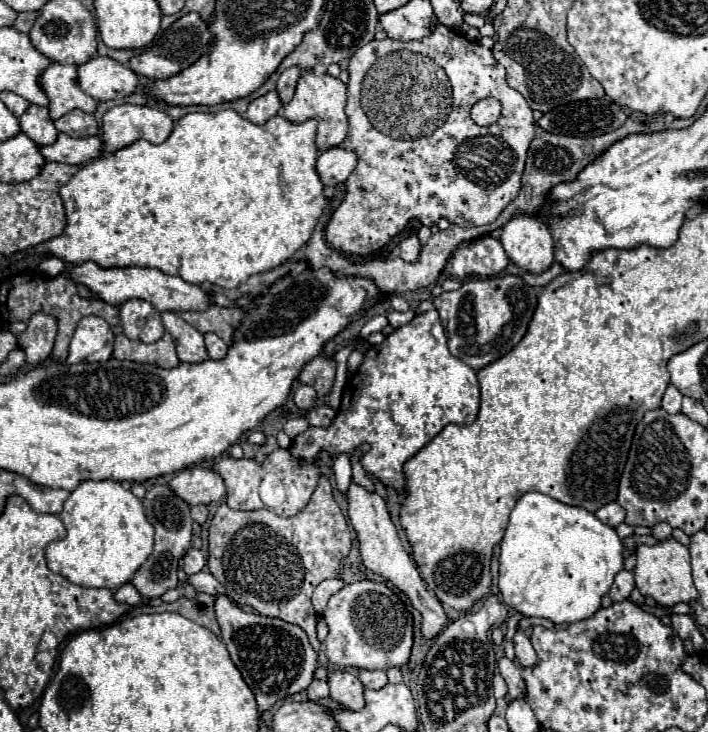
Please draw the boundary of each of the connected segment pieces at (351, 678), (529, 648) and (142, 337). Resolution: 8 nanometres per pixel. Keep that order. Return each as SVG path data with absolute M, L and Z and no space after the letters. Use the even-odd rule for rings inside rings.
M335 671L335 673L329 673L327 681L329 681L331 697L337 703L341 703L351 711L361 711L365 707L365 699L363 699L365 687L357 675L349 671Z
M517 631L513 641L515 641L515 655L517 655L517 661L521 663L521 667L533 667L533 665L537 665L539 657L537 657L537 653L535 653L529 637L523 631Z
M129 299L119 307L119 319L123 333L129 339L139 339L143 343L153 343L163 335L163 323L159 313L141 299Z

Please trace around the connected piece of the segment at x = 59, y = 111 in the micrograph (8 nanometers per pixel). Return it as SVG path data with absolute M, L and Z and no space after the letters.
M51 63L39 75L39 85L49 97L49 115L51 119L59 119L61 115L81 109L85 113L95 113L97 101L85 95L77 85L77 67Z

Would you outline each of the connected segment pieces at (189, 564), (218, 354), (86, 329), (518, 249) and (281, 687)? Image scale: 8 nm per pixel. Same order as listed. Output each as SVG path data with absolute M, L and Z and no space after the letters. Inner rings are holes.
M189 549L183 557L183 571L187 575L193 575L193 573L199 573L203 567L205 567L203 553L199 549Z
M205 333L205 347L211 359L223 359L227 355L227 343L215 333Z
M83 317L77 323L65 363L107 361L113 353L113 331L101 317Z
M515 213L503 227L501 243L509 259L527 273L543 273L555 261L549 227L539 217Z
M215 595L215 615L223 633L223 643L227 645L227 651L245 683L251 687L259 713L309 687L317 669L317 651L311 647L307 633L299 625L263 617L259 613L247 613L233 605L225 595Z

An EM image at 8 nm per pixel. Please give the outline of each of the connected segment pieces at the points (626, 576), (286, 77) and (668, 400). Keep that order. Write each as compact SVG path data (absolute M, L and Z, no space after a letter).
M623 569L621 573L617 573L617 577L615 577L613 585L611 585L611 591L609 591L611 601L613 601L613 603L617 603L617 601L625 601L625 599L631 595L633 587L635 587L633 571Z
M289 67L285 69L279 79L277 79L277 93L279 93L279 99L283 105L287 105L291 99L293 99L293 93L295 93L295 85L301 77L301 69L299 67Z
M669 385L667 391L665 391L665 395L663 395L661 407L663 407L667 413L675 415L675 413L681 411L681 399L683 399L683 395L681 395L673 385Z

